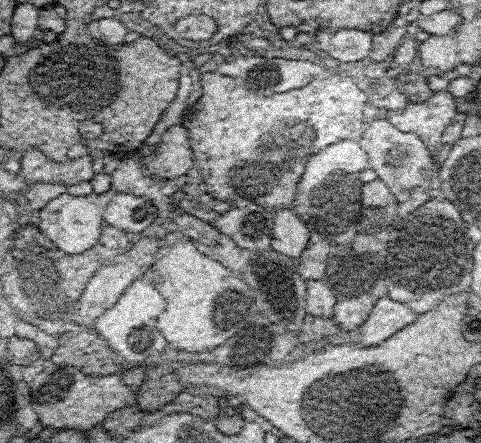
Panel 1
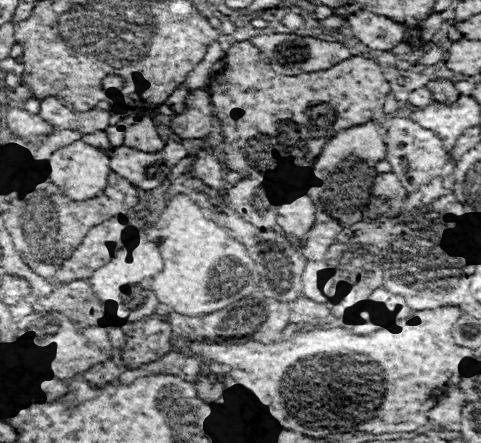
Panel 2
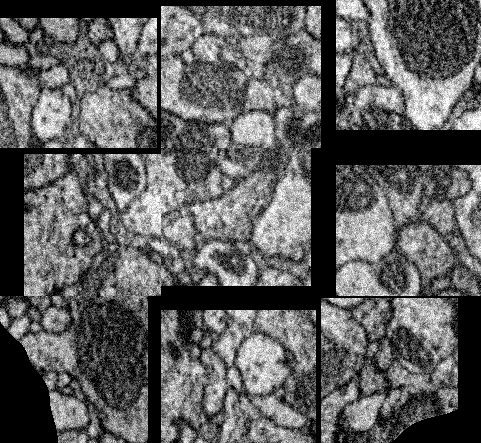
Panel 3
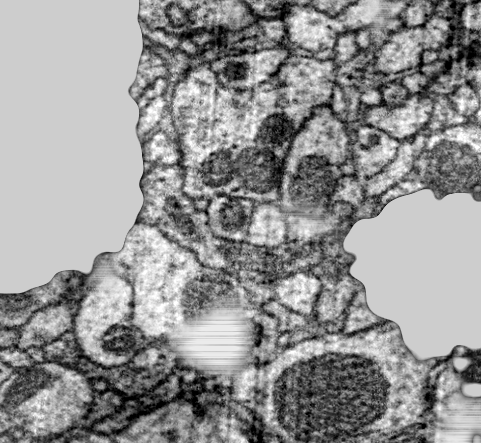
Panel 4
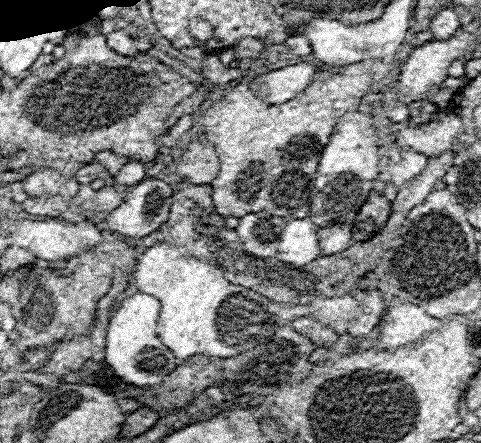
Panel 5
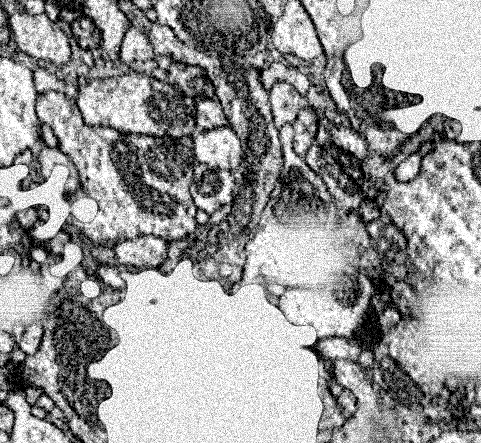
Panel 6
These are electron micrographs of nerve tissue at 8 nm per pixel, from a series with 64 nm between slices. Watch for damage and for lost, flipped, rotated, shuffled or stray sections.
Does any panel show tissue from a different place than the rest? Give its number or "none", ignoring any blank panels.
none

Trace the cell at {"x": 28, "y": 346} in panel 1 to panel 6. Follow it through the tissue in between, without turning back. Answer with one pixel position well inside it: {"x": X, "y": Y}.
{"x": 346, "y": 401}

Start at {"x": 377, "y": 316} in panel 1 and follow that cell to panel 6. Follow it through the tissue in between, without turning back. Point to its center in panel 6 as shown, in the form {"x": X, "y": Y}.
{"x": 294, "y": 33}

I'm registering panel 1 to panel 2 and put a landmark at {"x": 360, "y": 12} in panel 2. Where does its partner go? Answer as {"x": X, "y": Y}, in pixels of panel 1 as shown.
{"x": 326, "y": 27}

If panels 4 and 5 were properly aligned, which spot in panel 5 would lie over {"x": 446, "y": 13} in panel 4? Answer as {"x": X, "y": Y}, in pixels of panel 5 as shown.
{"x": 471, "y": 26}

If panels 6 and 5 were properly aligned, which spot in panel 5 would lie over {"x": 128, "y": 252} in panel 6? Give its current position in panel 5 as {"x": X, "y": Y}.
{"x": 203, "y": 147}

